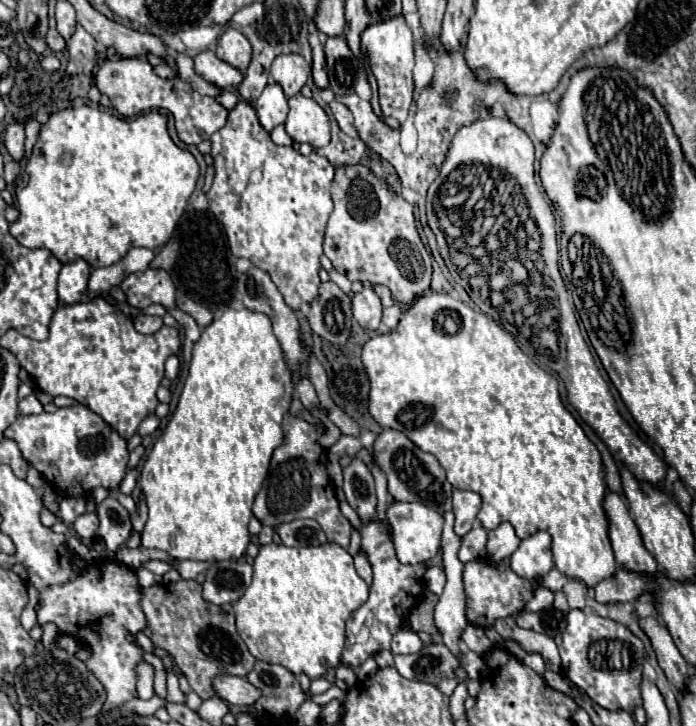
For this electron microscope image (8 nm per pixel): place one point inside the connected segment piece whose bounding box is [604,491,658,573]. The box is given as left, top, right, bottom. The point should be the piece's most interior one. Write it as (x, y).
(624, 535)

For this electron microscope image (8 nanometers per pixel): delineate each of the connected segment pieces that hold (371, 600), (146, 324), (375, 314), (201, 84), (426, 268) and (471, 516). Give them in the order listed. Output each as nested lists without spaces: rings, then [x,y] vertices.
[[[376,521],[362,523],[362,547],[368,555],[368,561],[374,571],[374,583],[370,587],[368,601],[350,615],[346,621],[348,635],[346,635],[346,647],[342,653],[342,663],[358,669],[368,657],[378,653],[380,649],[390,649],[390,639],[396,631],[400,631],[402,621],[410,613],[410,609],[422,599],[422,577],[426,567],[424,565],[404,565],[396,559],[396,553],[392,549],[392,537],[388,537],[388,527],[380,525]]]
[[[138,315],[134,317],[134,327],[138,333],[144,333],[144,335],[150,335],[150,333],[156,333],[160,327],[162,327],[162,319],[160,317],[154,317],[154,315]]]
[[[364,287],[360,293],[354,293],[352,311],[360,327],[368,331],[378,331],[382,323],[382,303],[380,303],[380,297],[374,293],[374,289]]]
[[[178,53],[178,55],[174,57],[174,61],[176,61],[176,75],[178,75],[182,81],[190,83],[198,93],[216,97],[216,95],[222,91],[220,87],[204,81],[204,79],[194,71],[194,61],[192,61],[192,57],[190,57],[188,53]]]
[[[364,165],[338,167],[332,181],[334,211],[328,219],[324,253],[334,269],[350,281],[372,281],[386,285],[398,303],[410,303],[430,287],[432,257],[420,241],[414,207],[388,189],[388,183],[376,177]]]
[[[454,489],[454,515],[456,515],[454,533],[458,537],[464,537],[472,529],[478,509],[480,509],[480,495],[478,493]]]

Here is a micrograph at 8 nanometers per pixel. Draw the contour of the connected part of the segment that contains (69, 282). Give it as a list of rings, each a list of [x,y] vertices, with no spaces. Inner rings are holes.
[[[74,261],[62,265],[58,275],[58,303],[74,305],[86,301],[86,283],[88,283],[90,267],[86,261]]]

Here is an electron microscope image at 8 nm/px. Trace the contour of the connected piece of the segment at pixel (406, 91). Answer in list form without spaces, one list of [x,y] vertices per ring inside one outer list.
[[[392,17],[388,21],[372,23],[362,31],[362,41],[360,49],[366,57],[366,63],[370,71],[374,73],[378,81],[378,93],[380,93],[380,107],[382,107],[382,121],[390,129],[400,129],[404,121],[408,119],[412,101],[414,101],[414,79],[412,79],[412,69],[414,69],[414,41],[412,41],[412,31],[406,25],[404,17]]]

